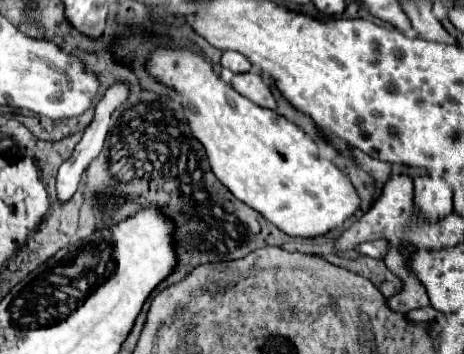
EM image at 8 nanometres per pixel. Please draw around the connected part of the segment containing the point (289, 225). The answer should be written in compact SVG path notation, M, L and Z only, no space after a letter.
M156 47L146 71L180 95L192 137L204 147L216 179L278 229L296 237L318 237L354 215L360 203L356 189L330 159L320 155L316 141L276 111L242 97L214 73L208 59L184 47Z

